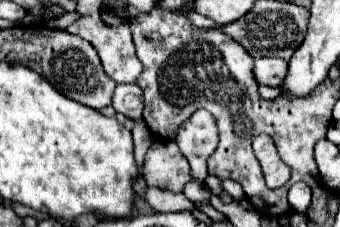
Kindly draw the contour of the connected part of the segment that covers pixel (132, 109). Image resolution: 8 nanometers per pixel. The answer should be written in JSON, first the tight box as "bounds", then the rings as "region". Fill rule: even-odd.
{"bounds":[112,83,144,121],"region":[[[136,83],[130,85],[118,85],[114,91],[112,105],[118,113],[126,115],[132,121],[142,121],[142,107],[144,107],[144,97],[142,89]]]}

